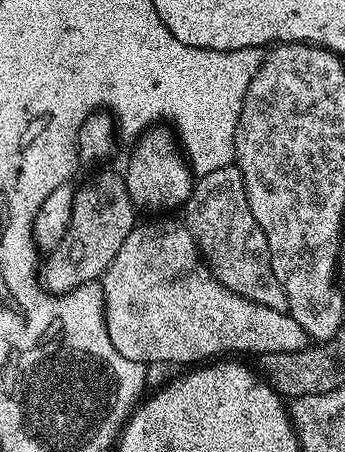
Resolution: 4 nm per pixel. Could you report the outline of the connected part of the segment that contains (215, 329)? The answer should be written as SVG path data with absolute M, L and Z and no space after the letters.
M156 217L154 221L146 223L139 222L129 233L128 238L124 239L115 259L103 273L100 284L102 294L105 297L105 323L109 339L116 351L120 352L122 358L132 359L138 364L152 365L152 363L188 363L187 365L196 365L217 357L225 355L246 355L242 353L254 353L256 357L264 354L280 354L285 351L296 351L307 348L308 338L306 332L296 319L292 319L289 313L281 313L267 305L260 304L258 301L244 299L241 293L228 290L223 284L214 277L208 265L201 259L201 253L198 252L198 245L195 243L195 237L187 228L183 220L164 219L168 217Z

